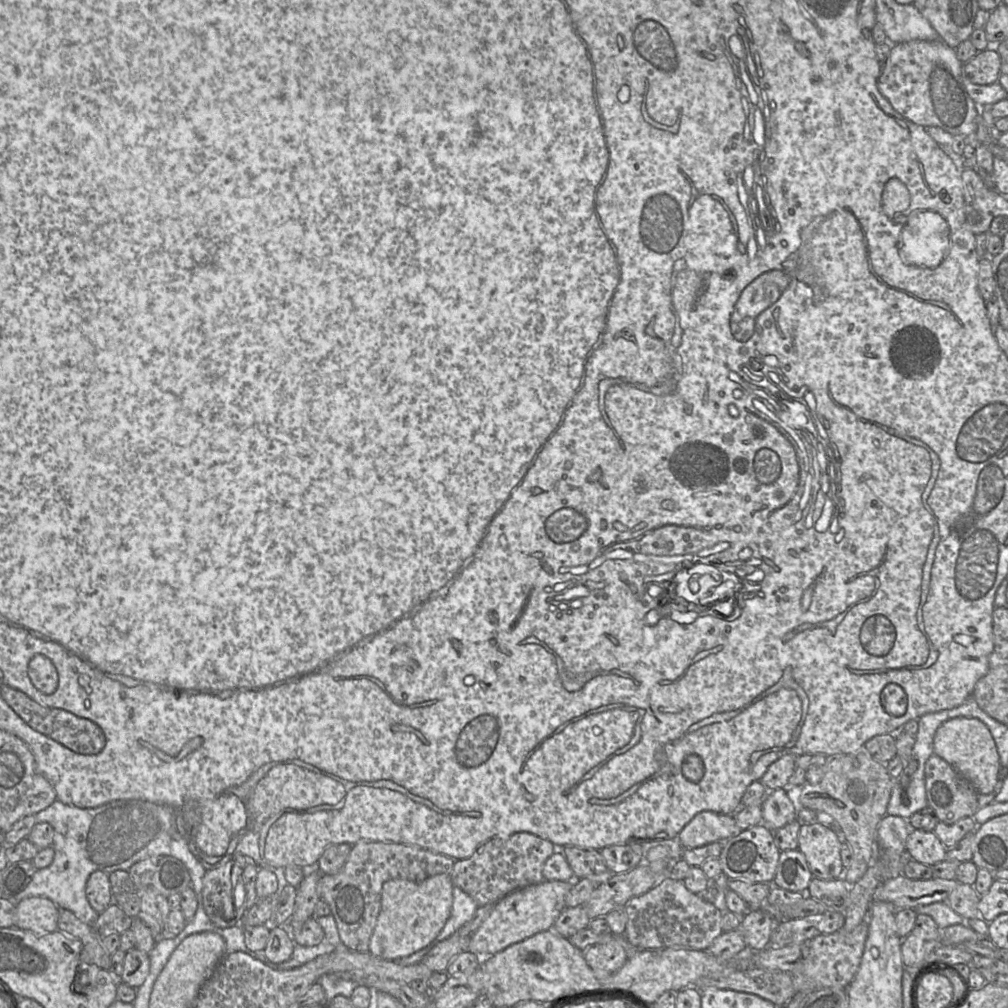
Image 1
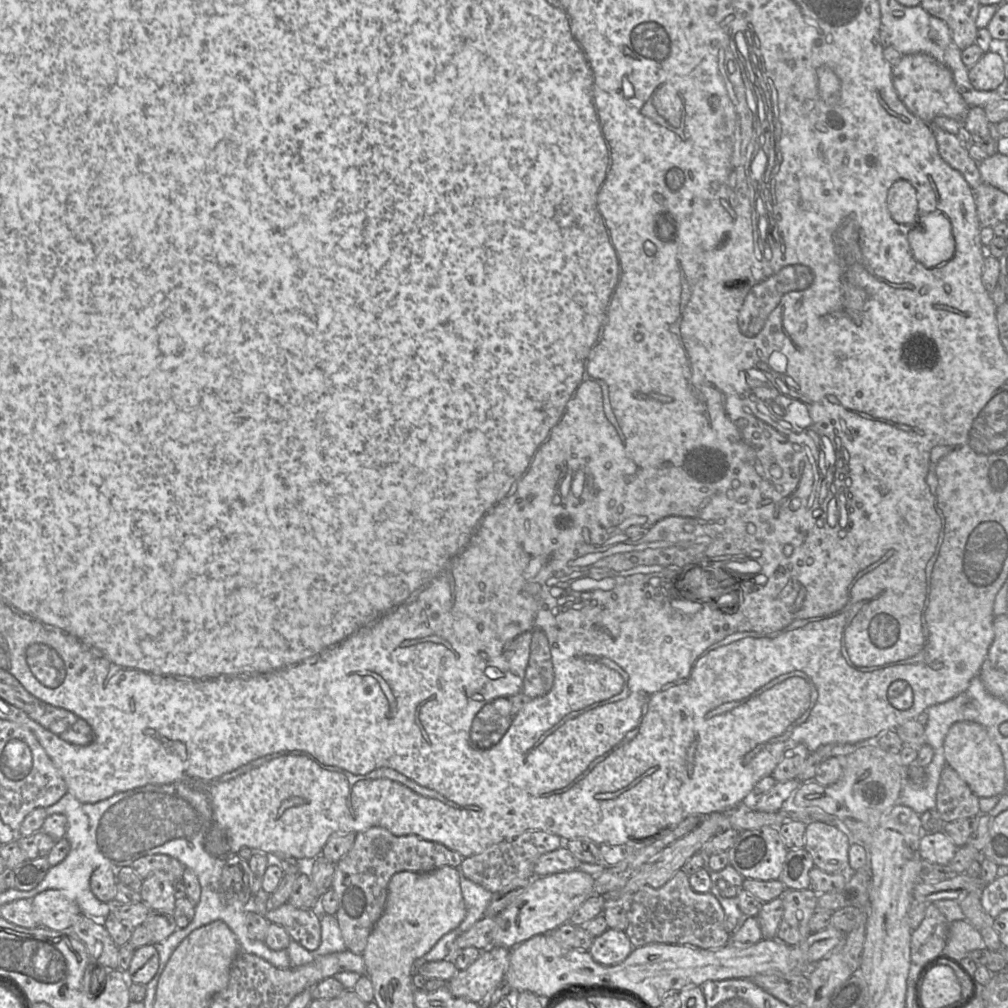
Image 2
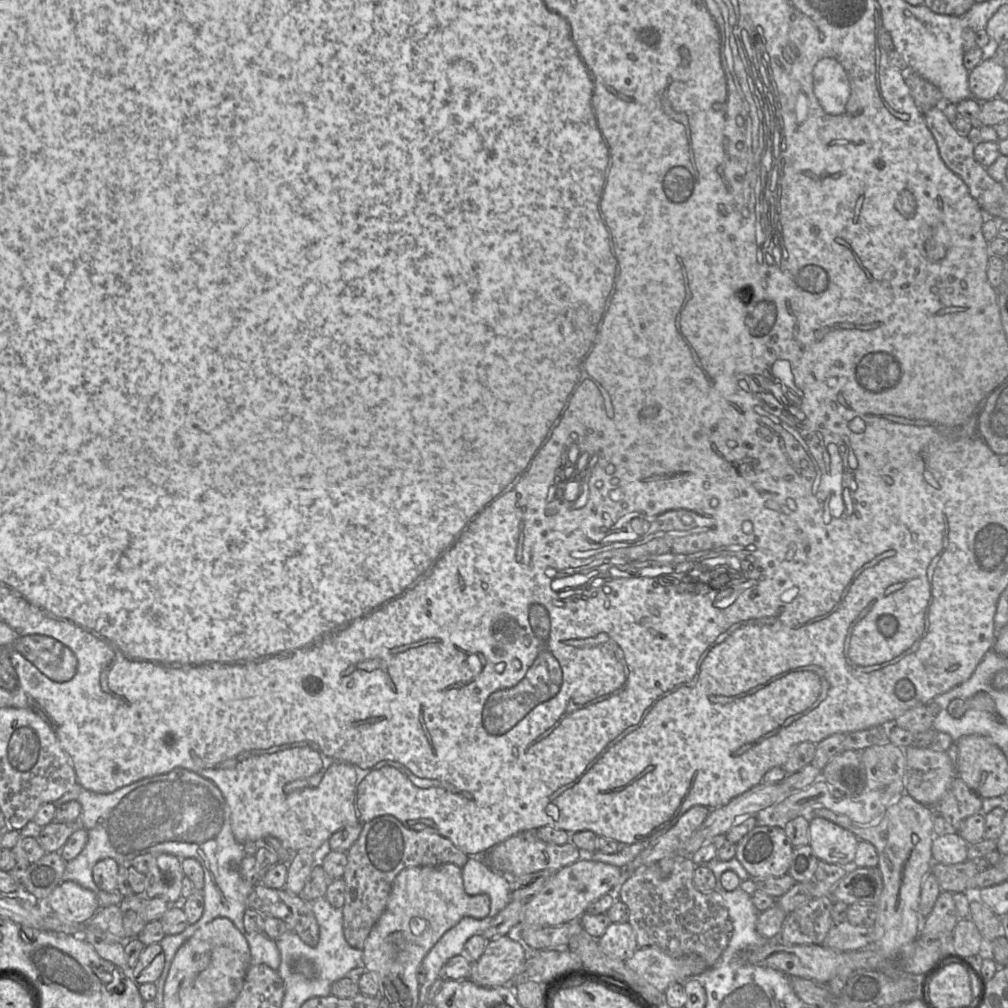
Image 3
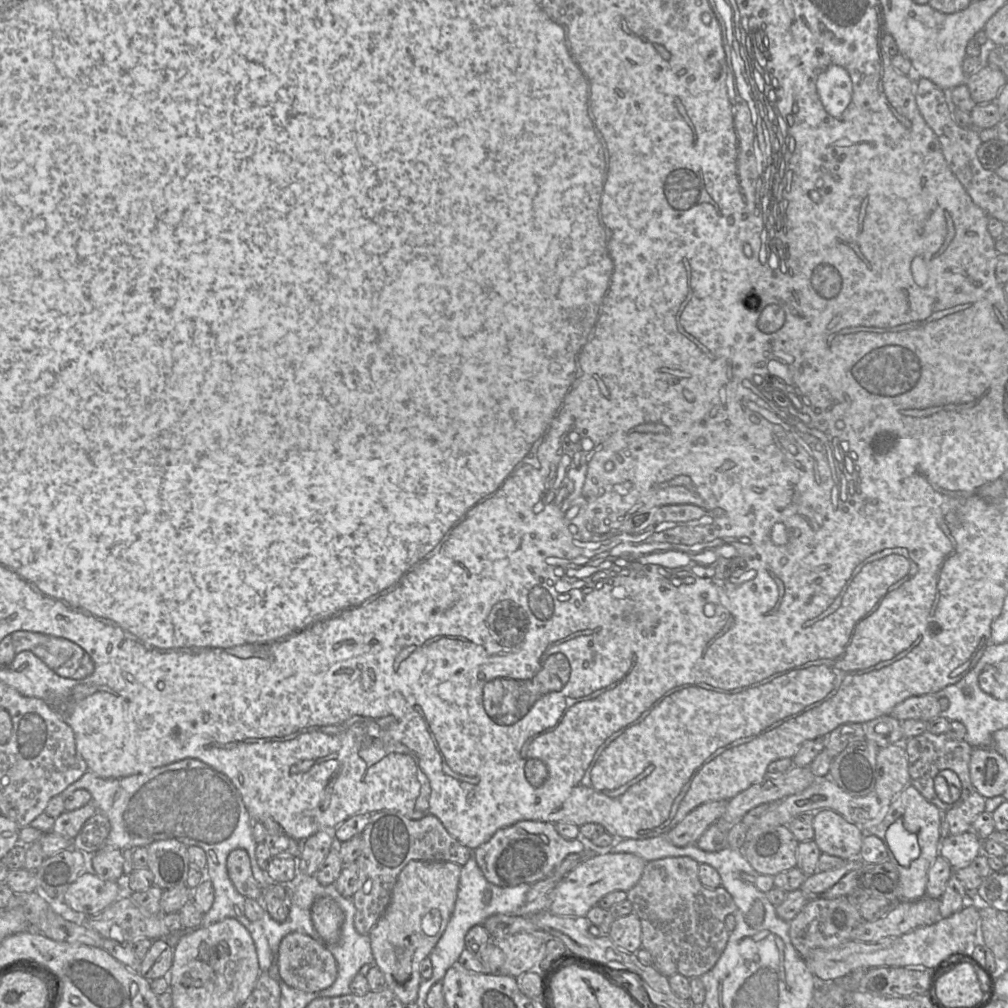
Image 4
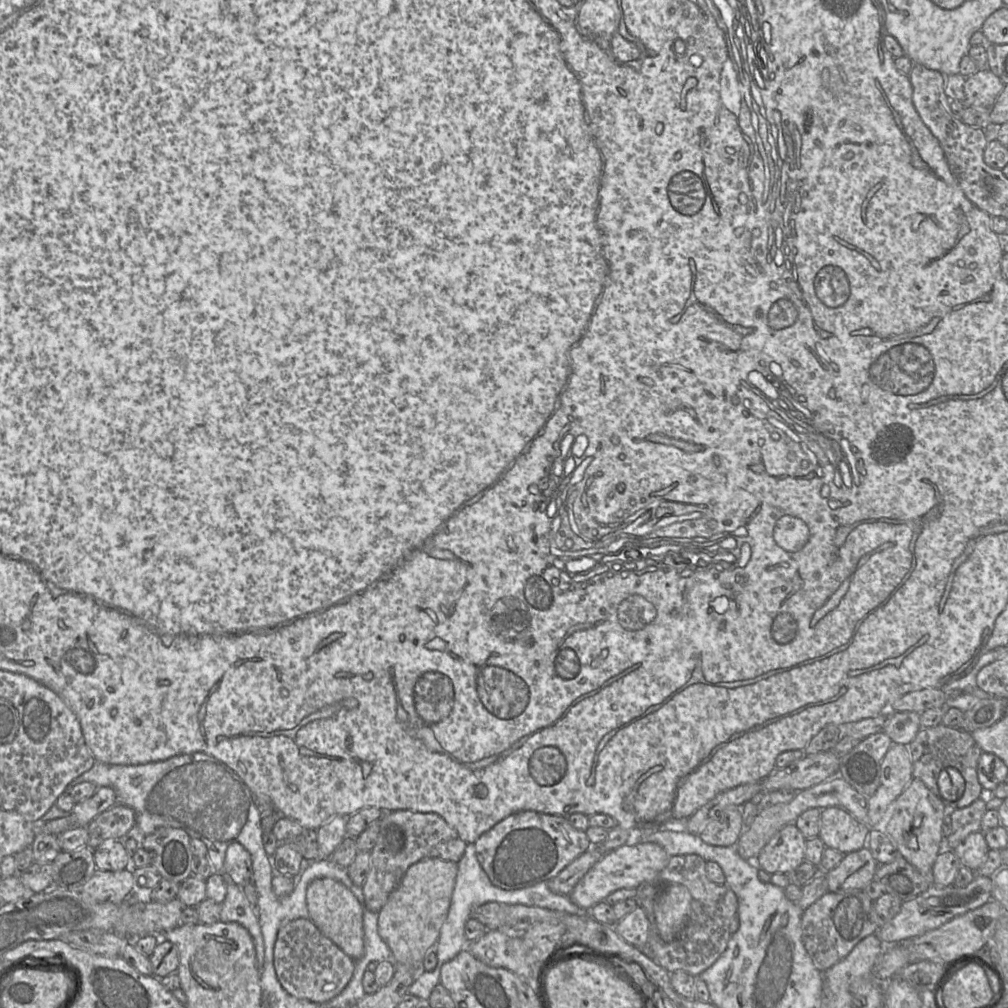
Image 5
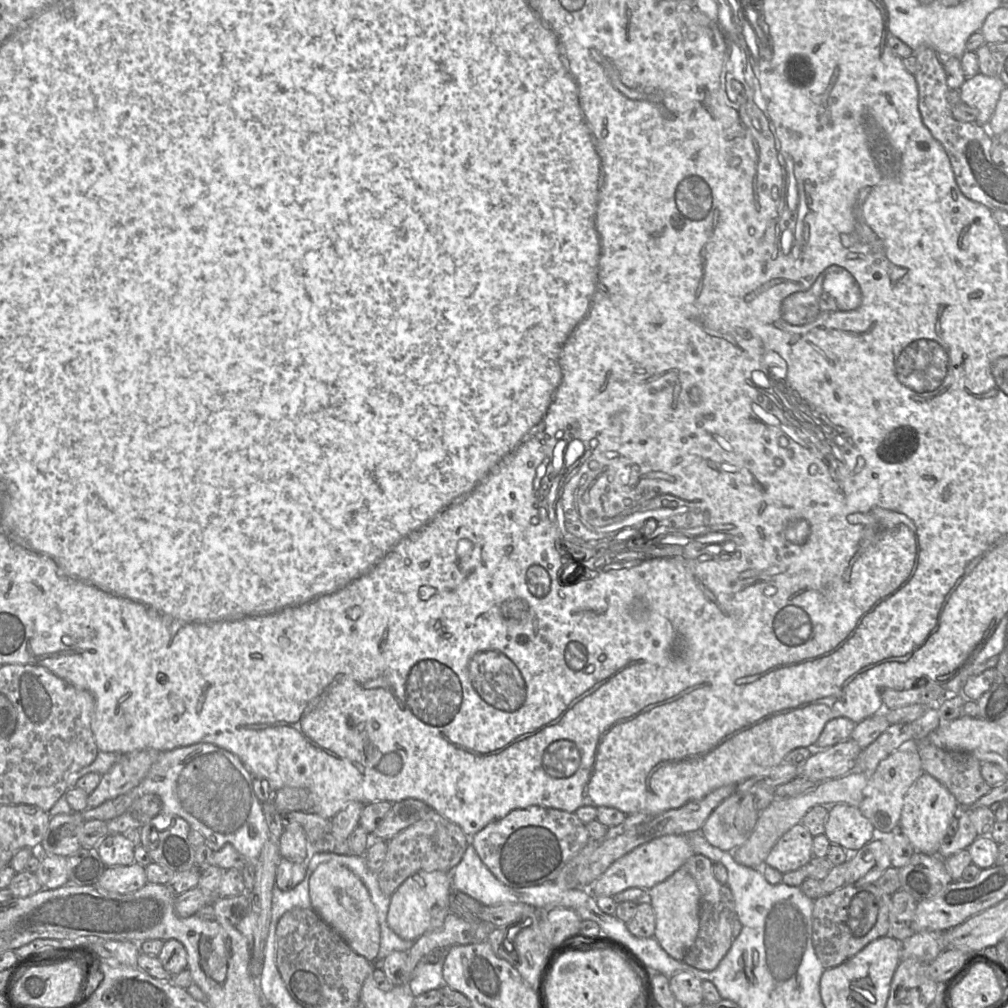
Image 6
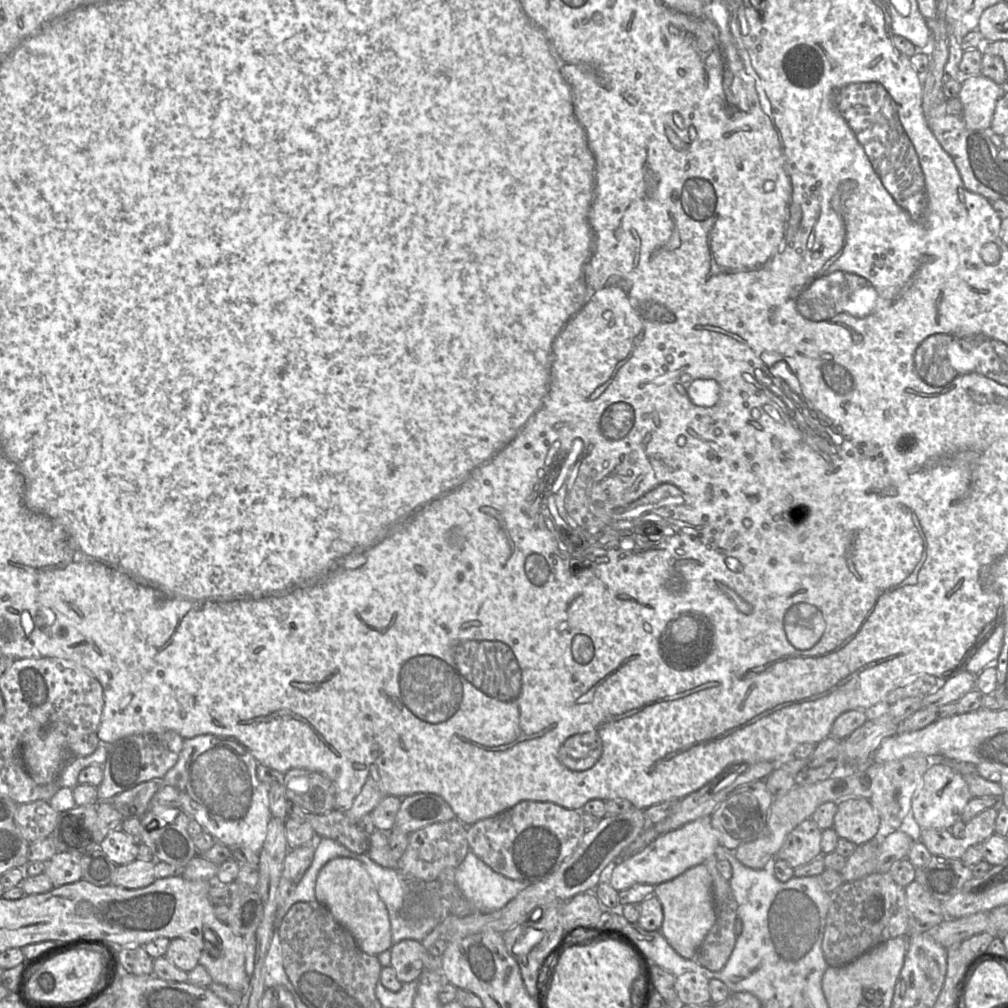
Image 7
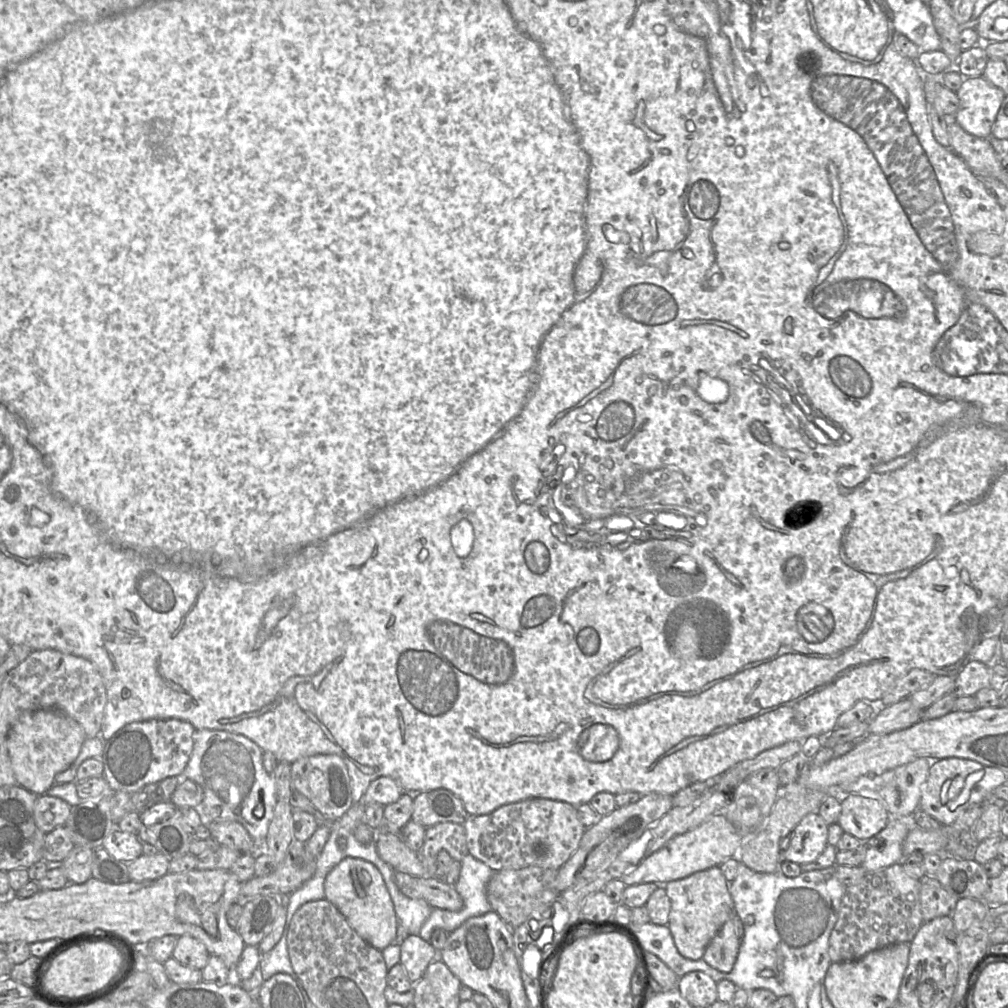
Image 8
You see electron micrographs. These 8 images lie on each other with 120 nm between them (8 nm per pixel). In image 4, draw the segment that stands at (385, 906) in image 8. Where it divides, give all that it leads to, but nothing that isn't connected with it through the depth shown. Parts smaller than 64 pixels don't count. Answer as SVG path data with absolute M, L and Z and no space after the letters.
M327 896L317 898L311 907L311 919L323 943L339 942L344 912L335 900Z

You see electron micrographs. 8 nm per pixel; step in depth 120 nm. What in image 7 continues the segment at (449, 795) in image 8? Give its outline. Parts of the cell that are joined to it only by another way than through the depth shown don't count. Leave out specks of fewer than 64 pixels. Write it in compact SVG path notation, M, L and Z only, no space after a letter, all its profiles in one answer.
M417 793L402 798L395 818L395 830L410 834L438 822L455 819L449 804L439 795Z

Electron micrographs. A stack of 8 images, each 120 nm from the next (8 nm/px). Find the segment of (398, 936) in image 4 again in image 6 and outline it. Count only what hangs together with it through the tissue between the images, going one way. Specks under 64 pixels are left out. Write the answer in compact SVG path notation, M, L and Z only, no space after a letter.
M419 871L408 877L391 895L387 914L388 926L404 940L417 940L440 928L450 913L451 873Z

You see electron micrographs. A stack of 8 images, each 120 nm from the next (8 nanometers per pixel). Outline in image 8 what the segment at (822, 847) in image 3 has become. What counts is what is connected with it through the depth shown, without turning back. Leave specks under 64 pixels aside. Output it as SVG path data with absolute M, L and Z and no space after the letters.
M859 794L841 796L841 812L837 823L845 833L865 842L882 831L890 815L885 805Z

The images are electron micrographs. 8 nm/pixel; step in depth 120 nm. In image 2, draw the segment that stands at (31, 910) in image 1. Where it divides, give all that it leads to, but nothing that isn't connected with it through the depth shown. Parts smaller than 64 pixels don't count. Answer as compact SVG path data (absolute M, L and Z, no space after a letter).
M55 889L35 895L31 902L39 926L51 930L69 930L82 913L75 902Z

